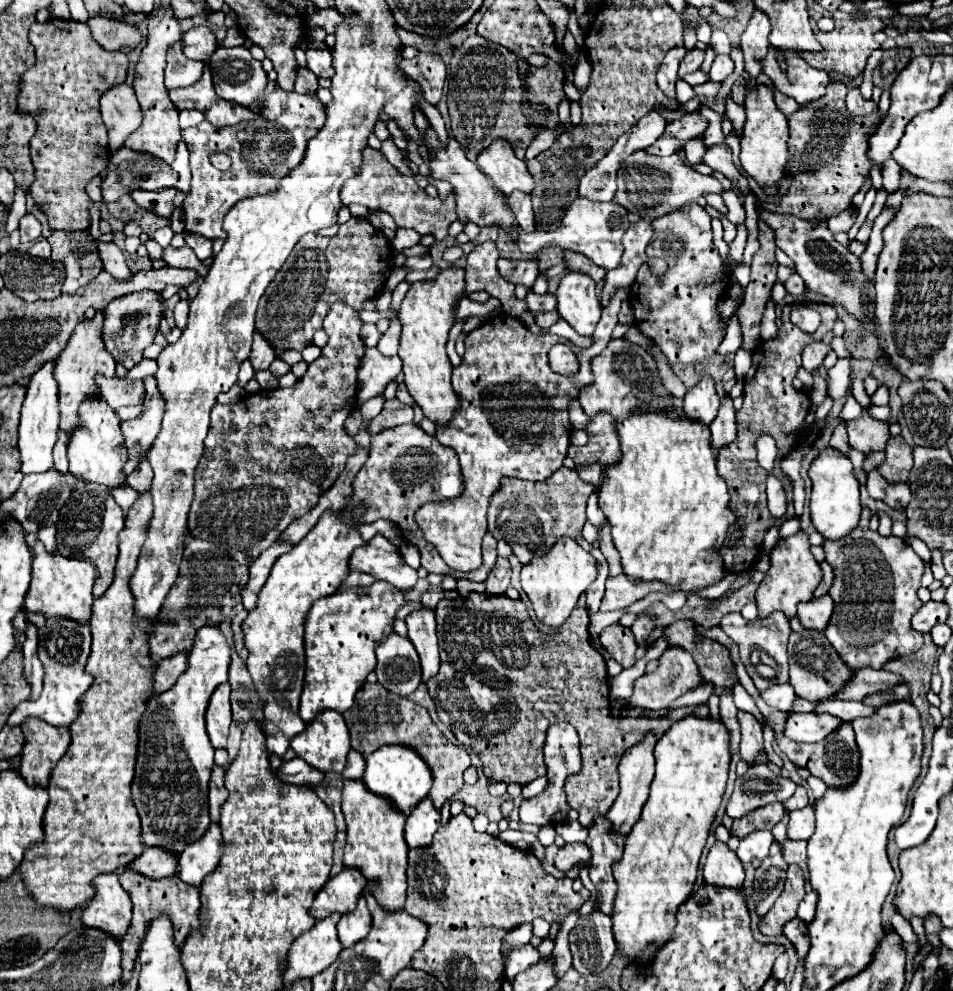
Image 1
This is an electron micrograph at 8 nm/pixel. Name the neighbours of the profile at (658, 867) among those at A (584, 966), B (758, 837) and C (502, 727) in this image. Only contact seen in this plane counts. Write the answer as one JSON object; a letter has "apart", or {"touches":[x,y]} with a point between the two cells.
{"A":{"touches":[613,934]},"B":"apart","C":{"touches":[680,720]}}

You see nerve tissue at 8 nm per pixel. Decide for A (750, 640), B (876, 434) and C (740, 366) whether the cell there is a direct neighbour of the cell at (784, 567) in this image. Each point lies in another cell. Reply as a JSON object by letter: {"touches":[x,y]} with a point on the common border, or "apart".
{"A":{"touches":[773,611]},"B":"apart","C":"apart"}

